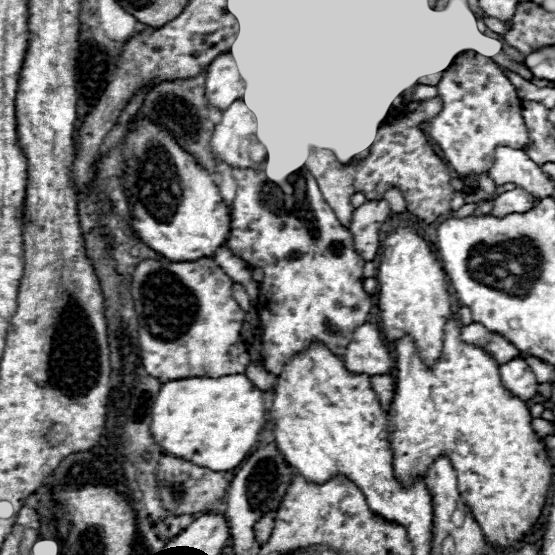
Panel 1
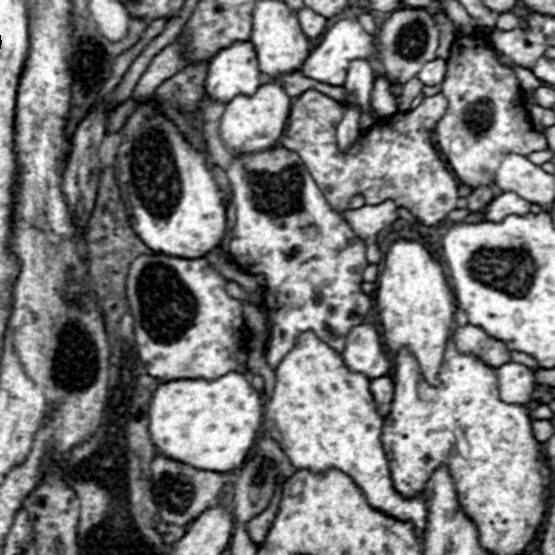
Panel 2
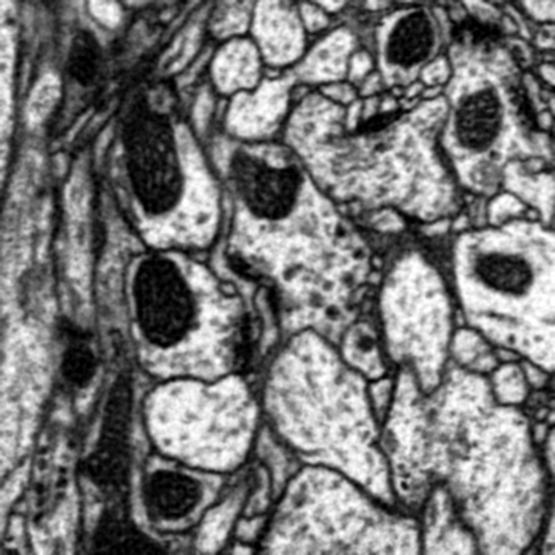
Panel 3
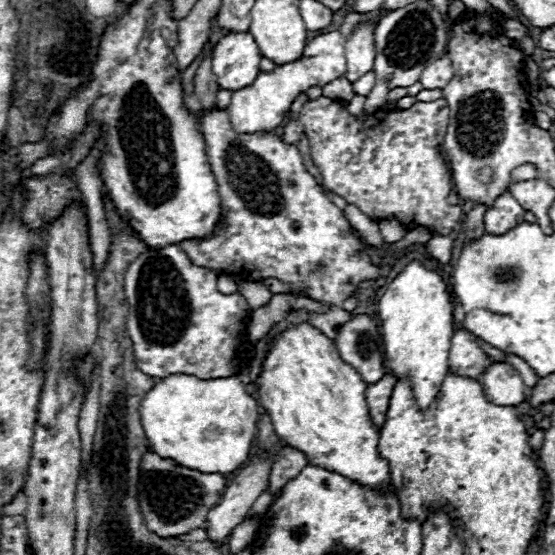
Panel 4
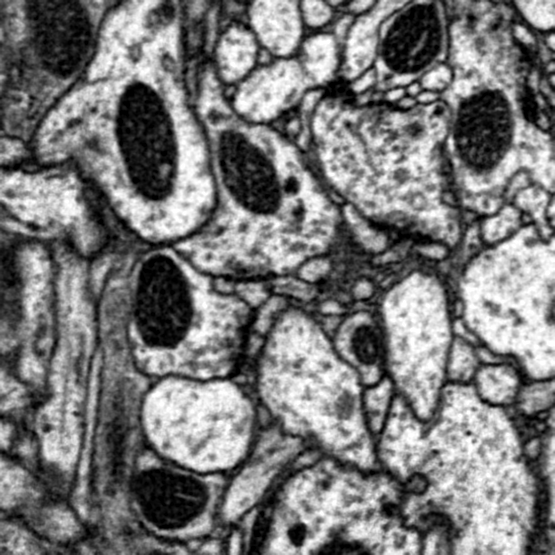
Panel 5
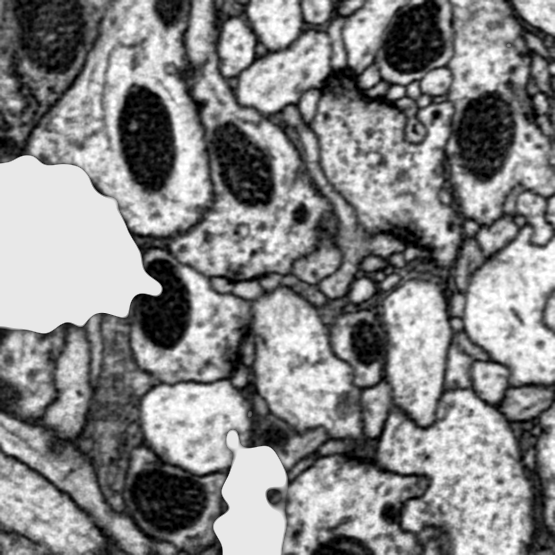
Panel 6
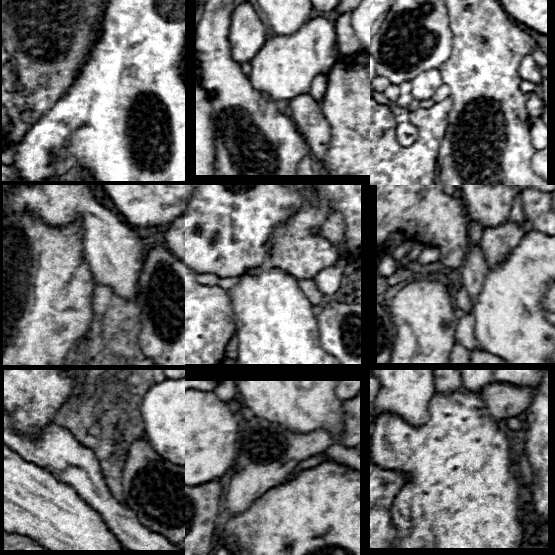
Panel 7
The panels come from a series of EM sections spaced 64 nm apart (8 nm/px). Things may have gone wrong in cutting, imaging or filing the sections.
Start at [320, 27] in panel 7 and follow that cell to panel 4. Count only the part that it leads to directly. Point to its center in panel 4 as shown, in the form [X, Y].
[259, 108]

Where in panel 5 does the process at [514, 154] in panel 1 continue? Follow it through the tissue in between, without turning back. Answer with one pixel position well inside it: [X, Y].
[532, 200]

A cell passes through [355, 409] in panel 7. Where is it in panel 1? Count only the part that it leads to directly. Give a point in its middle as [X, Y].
[383, 384]

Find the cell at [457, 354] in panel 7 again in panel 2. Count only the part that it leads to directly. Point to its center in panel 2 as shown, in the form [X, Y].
[471, 339]

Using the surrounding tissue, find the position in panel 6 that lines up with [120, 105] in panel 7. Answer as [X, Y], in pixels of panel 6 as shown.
[119, 109]

